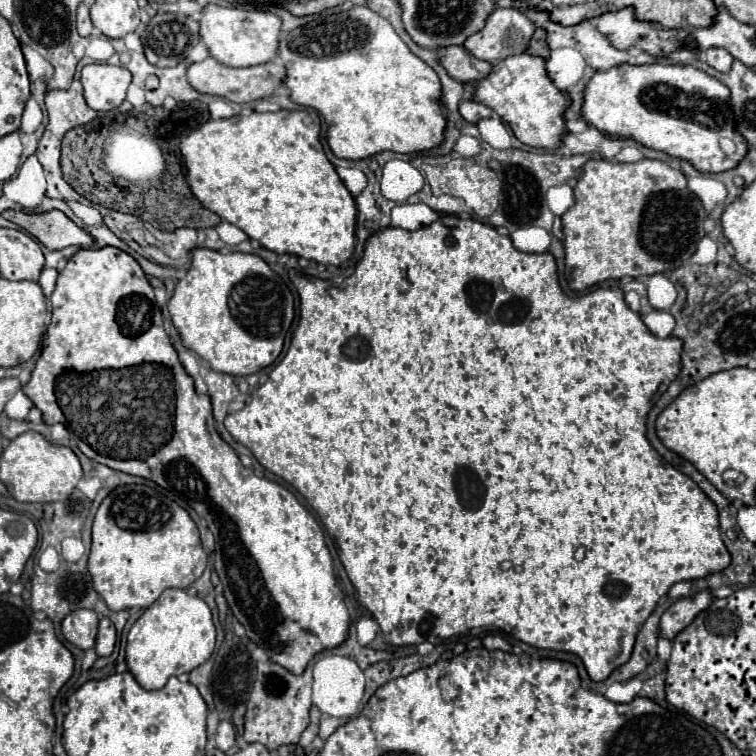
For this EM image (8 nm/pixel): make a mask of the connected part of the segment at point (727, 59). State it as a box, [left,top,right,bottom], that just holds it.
[703,48,733,72]

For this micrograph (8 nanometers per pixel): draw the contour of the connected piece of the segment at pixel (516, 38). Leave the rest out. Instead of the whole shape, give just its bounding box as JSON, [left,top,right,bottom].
[465,8,535,64]

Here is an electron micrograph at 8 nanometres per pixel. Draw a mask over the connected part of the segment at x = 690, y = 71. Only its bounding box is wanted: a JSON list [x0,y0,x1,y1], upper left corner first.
[581,64,749,174]

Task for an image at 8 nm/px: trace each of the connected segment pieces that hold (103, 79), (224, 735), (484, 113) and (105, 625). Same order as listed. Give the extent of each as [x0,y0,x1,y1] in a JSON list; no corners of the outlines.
[[81,64,131,110],[215,722,235,752],[459,100,493,124],[95,618,117,656]]

